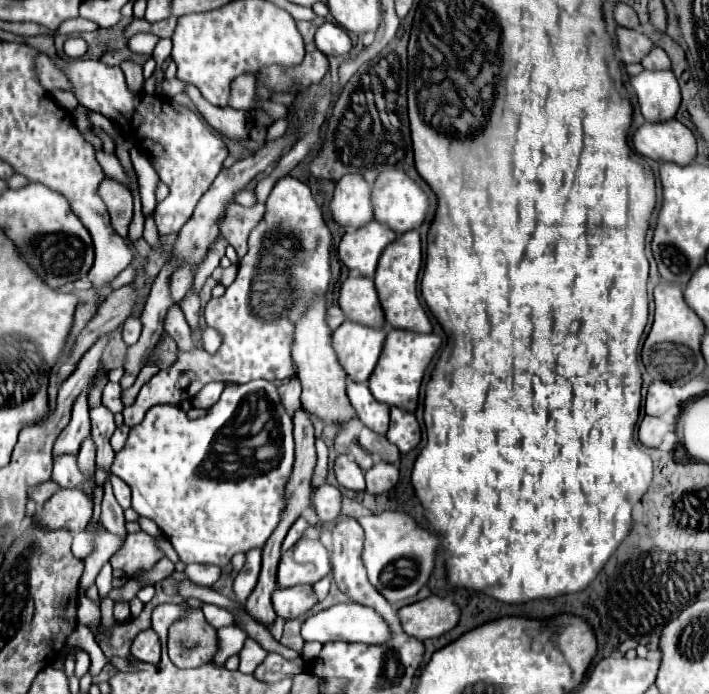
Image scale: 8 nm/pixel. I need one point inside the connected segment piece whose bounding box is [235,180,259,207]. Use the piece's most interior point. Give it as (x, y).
(246, 197)

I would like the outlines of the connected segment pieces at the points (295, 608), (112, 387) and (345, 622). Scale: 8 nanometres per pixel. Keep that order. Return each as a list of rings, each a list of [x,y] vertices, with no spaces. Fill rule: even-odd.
[[[293,586],[293,588],[277,588],[273,592],[273,608],[275,612],[289,620],[303,616],[313,604],[317,604],[317,598],[313,594],[311,586]]]
[[[107,382],[107,386],[103,388],[103,404],[113,410],[115,414],[123,410],[123,404],[121,404],[121,386],[115,384],[115,382]]]
[[[345,602],[335,604],[315,616],[309,616],[307,622],[303,622],[303,640],[317,640],[321,644],[331,640],[345,640],[345,642],[363,642],[363,644],[385,644],[391,638],[389,624],[369,606]]]

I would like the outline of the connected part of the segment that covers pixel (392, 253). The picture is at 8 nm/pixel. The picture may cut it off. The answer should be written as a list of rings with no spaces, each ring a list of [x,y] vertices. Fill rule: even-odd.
[[[411,230],[411,232],[401,234],[395,242],[391,242],[389,248],[385,248],[385,252],[379,258],[373,282],[377,288],[385,318],[393,328],[417,330],[417,332],[427,334],[427,332],[431,332],[431,322],[417,298],[419,268],[421,268],[421,240],[419,240],[419,232]]]

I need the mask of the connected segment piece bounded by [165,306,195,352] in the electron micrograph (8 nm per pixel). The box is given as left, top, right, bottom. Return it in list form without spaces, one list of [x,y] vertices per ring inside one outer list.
[[[173,306],[169,312],[167,312],[167,318],[165,318],[165,330],[169,330],[169,334],[173,334],[179,350],[187,352],[187,350],[195,350],[195,344],[191,340],[191,328],[183,316],[183,312]]]

